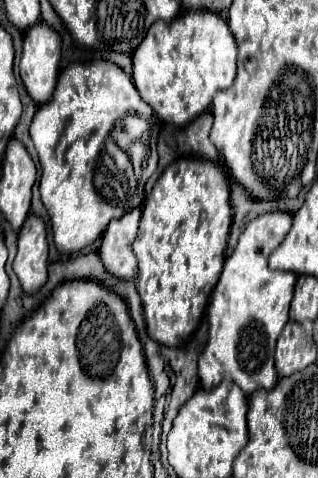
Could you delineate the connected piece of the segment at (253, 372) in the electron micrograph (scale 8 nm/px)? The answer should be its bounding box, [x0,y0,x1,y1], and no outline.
[199,212,297,396]

